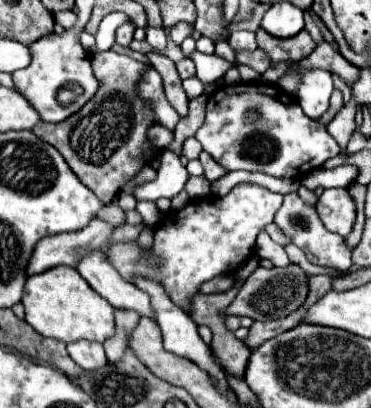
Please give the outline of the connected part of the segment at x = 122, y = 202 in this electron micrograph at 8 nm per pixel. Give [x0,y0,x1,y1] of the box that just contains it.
[111,192,137,211]

